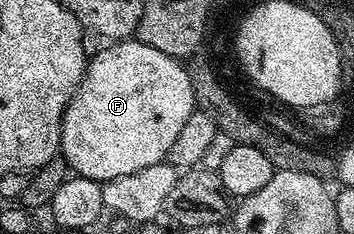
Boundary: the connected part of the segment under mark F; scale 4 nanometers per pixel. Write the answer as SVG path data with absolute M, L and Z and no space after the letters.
M135 38L101 48L104 49L93 60L91 57L87 61L82 82L64 111L60 152L75 175L103 182L161 163L170 146L174 146L174 138L178 138L186 118L197 111L198 105L189 69L184 69L177 57L162 54L162 50L154 50L154 46L146 46Z

